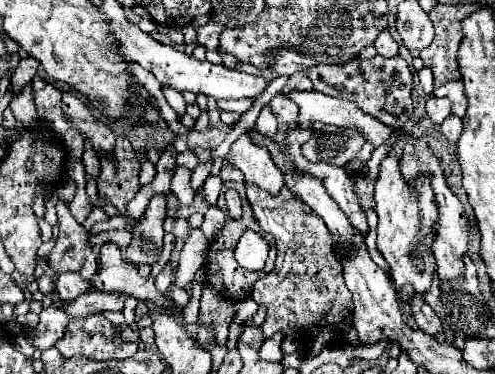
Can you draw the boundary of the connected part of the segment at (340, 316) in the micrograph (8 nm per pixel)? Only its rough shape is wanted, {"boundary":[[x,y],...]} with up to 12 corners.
{"boundary":[[245,184],[277,242],[263,334],[351,330],[351,292],[319,216],[285,186]]}

